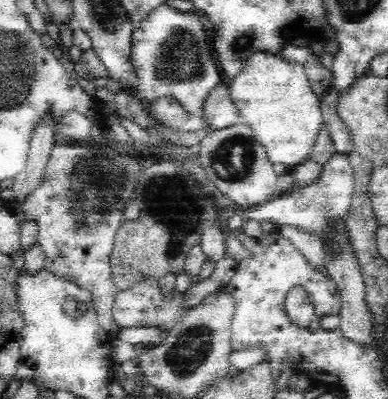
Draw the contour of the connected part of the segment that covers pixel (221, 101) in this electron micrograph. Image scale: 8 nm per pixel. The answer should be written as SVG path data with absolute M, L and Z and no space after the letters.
M220 84L210 94L210 100L206 100L206 112L204 112L206 126L212 132L220 132L220 130L236 126L238 118L240 118L240 112L236 110L236 106L232 102L230 86Z

